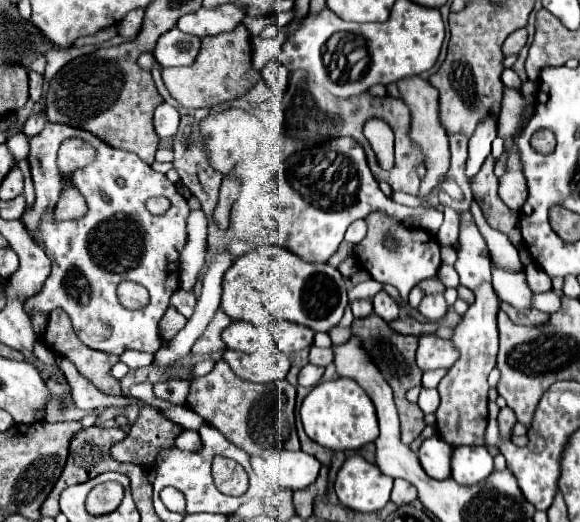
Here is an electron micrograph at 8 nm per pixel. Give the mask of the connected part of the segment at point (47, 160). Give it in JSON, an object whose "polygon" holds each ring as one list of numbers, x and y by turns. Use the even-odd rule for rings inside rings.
{"polygon":[[47,122,43,132,39,132,37,136,27,136,27,140,29,140,27,162,29,162,31,178,33,178,33,186,35,186,35,204,23,212,21,222,23,222,23,226,27,226,27,232,37,240,37,244,45,250,53,268,51,268,47,282,43,284,43,292,35,294,35,298,27,298,27,302,23,302,23,310,27,314,31,314,31,310,43,310,47,314,55,308,63,308,69,314,69,318,73,320,75,334,81,338,81,342,85,346,89,346,93,350,101,350,101,352,117,354,117,356,123,354,125,350,141,350,141,352,155,354,161,346,157,324,159,324,161,316,165,314,165,310,169,308,169,298,175,294,175,290,179,290,179,258,181,258,181,250,187,244,187,216,191,212,187,206,187,200,179,194,175,184,171,184,167,180,165,174,155,172,149,164,145,164,141,158,137,158,131,152,107,146,107,142,103,142,101,138,97,138,95,134,91,134,87,130,73,128,67,124],[69,136,79,136,79,138,89,140,97,148,97,158,93,164,89,164,81,170,75,170,69,176,69,182,87,200,87,214,77,220,55,222,51,214,53,214,53,208,67,182,57,166,57,153,60,144],[153,196,165,196,171,202,171,208,163,216,153,216,147,210,145,202],[123,280,133,280,137,284,143,284,149,290,151,300,143,310,127,310,119,304,115,290,117,290,119,282,123,282]]}

